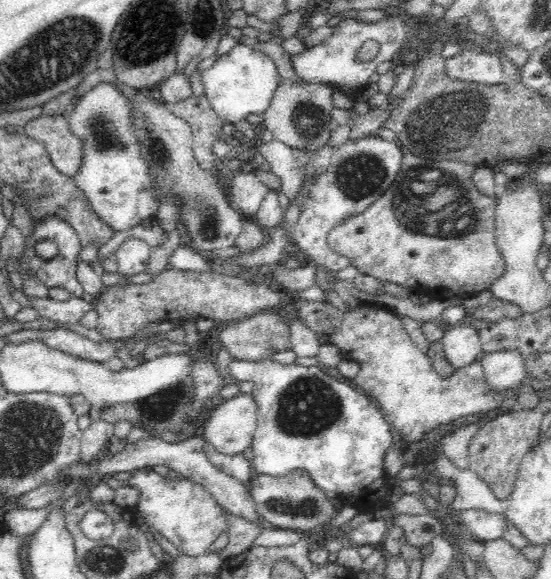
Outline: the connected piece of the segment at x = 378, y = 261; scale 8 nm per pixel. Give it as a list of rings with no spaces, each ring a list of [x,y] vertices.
[[[407,151],[403,154],[400,173],[397,175],[395,182],[388,187],[388,190],[382,196],[379,196],[379,199],[375,200],[366,211],[344,219],[340,226],[328,233],[327,241],[330,248],[340,256],[348,257],[349,264],[355,265],[360,274],[374,276],[379,281],[400,284],[400,286],[409,288],[411,292],[422,296],[423,299],[442,300],[442,298],[448,298],[448,296],[466,297],[466,294],[470,295],[482,292],[482,290],[488,290],[491,282],[504,273],[505,264],[500,251],[497,250],[494,235],[494,213],[496,212],[497,194],[484,196],[484,193],[477,191],[476,185],[473,183],[473,176],[478,166],[480,166],[480,163],[468,164],[466,161],[460,160],[430,160],[426,157],[414,156],[412,152]]]

